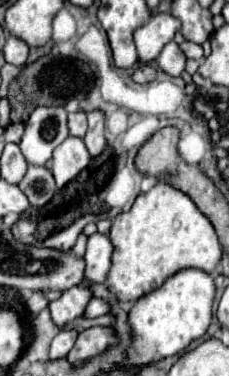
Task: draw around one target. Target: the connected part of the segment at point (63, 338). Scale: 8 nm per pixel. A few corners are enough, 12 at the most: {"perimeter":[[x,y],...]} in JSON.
{"perimeter":[[62,332],[52,340],[50,358],[66,356],[72,350],[76,332]]}

